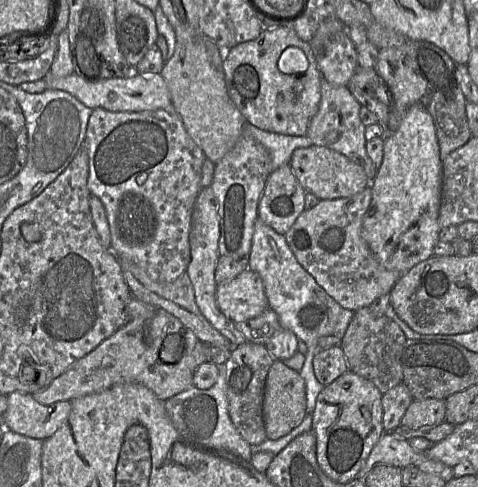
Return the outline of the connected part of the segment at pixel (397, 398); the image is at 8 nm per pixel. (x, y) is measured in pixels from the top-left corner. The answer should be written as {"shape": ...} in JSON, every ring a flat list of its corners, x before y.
{"shape":[[403,383,383,394,382,409,385,432,393,432,401,425,401,420,413,401,409,389]]}

